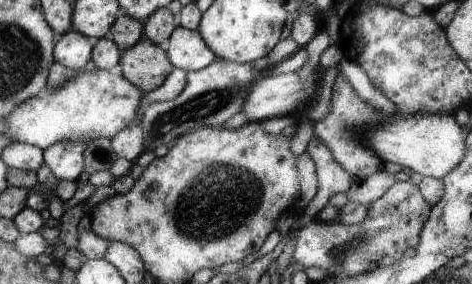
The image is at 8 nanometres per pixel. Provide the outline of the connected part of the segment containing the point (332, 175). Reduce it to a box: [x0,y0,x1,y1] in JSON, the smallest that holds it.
[302,135,352,223]

